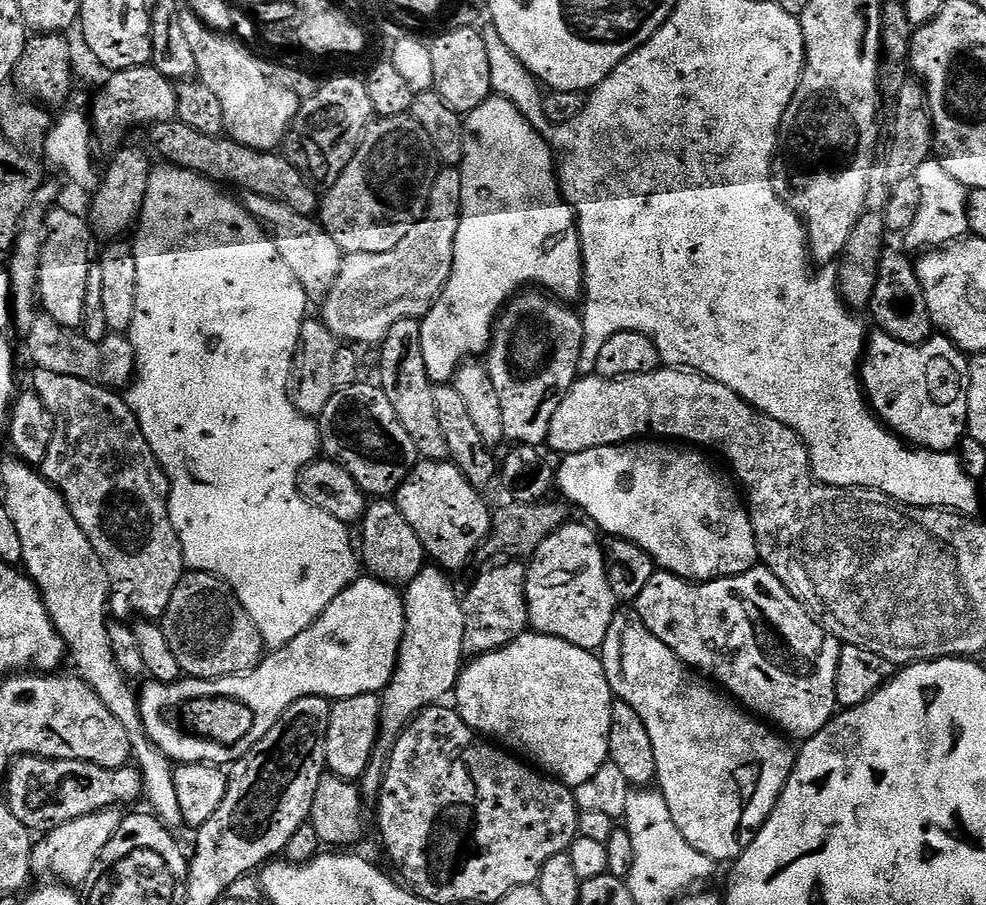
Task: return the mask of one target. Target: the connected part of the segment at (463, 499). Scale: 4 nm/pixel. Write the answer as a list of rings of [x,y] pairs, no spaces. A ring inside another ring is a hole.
[[[421,459],[412,467],[394,499],[398,510],[402,510],[402,518],[418,534],[425,557],[445,572],[455,574],[471,562],[472,555],[482,548],[492,530],[493,509],[480,496],[481,489],[470,486],[462,470],[448,460]]]

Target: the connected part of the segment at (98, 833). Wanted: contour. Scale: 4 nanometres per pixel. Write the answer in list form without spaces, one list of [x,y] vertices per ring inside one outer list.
[[[119,807],[107,808],[94,814],[86,814],[86,818],[74,818],[74,822],[66,822],[66,826],[58,826],[54,830],[43,833],[32,846],[32,871],[36,876],[44,876],[49,872],[49,877],[55,878],[65,886],[82,886],[86,878],[90,878],[90,870],[94,870],[94,862],[98,862],[98,854],[106,850],[106,842],[114,838],[118,830],[122,812]]]

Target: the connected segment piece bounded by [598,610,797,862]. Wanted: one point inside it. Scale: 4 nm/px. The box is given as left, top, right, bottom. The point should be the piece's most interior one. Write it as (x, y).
(721, 772)

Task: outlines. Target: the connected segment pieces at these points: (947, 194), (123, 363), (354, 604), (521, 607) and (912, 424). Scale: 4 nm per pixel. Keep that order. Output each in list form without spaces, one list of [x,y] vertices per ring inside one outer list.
[[[935,158],[922,162],[922,166],[918,166],[915,177],[918,187],[922,189],[922,206],[918,206],[918,218],[914,218],[914,226],[910,226],[910,230],[903,233],[902,240],[905,244],[903,247],[913,248],[916,254],[920,254],[925,250],[939,250],[963,241],[969,235],[969,189],[964,188],[962,182],[958,182],[958,178],[953,178],[946,171],[946,166],[942,166]]]
[[[40,314],[31,328],[27,329],[26,336],[28,352],[36,368],[54,370],[54,374],[82,378],[91,384],[113,390],[127,389],[136,375],[134,346],[127,335],[109,334],[102,342],[90,342],[79,331],[58,326],[54,318]]]
[[[367,574],[361,575],[350,586],[346,586],[346,590],[342,590],[342,594],[338,594],[338,598],[334,598],[334,602],[330,602],[330,606],[326,606],[326,610],[315,622],[306,630],[302,630],[302,634],[298,634],[298,638],[291,640],[286,646],[275,649],[271,654],[265,655],[260,661],[260,665],[253,672],[247,672],[245,676],[227,676],[221,680],[194,680],[191,678],[181,678],[173,682],[173,684],[163,684],[157,680],[148,682],[144,689],[139,689],[138,699],[140,701],[140,717],[142,718],[142,726],[146,730],[146,734],[150,738],[150,742],[154,742],[154,746],[158,746],[158,750],[162,750],[162,754],[166,754],[168,759],[176,764],[214,764],[217,766],[231,766],[236,761],[241,760],[258,742],[262,742],[262,738],[266,738],[266,730],[270,730],[270,726],[274,726],[274,722],[278,722],[278,718],[282,718],[282,714],[290,706],[294,706],[294,702],[298,702],[298,698],[303,696],[321,696],[322,699],[335,702],[342,698],[354,698],[354,694],[362,694],[363,692],[383,693],[384,689],[392,680],[392,675],[396,669],[396,659],[400,653],[400,643],[402,642],[402,634],[404,633],[404,597],[391,584],[383,584],[381,580]]]
[[[500,562],[497,568],[488,568],[462,596],[464,606],[464,654],[465,657],[475,658],[485,656],[488,652],[496,652],[499,648],[505,648],[510,642],[514,642],[519,636],[529,631],[528,623],[528,599],[524,589],[526,568],[520,562]]]
[[[876,330],[867,337],[866,347],[862,357],[862,363],[858,369],[858,375],[862,381],[863,387],[866,389],[866,399],[875,415],[885,428],[896,433],[901,440],[917,447],[928,448],[931,452],[952,452],[959,445],[960,440],[966,435],[968,426],[968,373],[970,371],[970,360],[967,355],[960,351],[960,348],[947,337],[941,334],[933,334],[928,337],[924,344],[907,344],[906,342],[898,342],[894,338],[890,338],[885,332]]]

